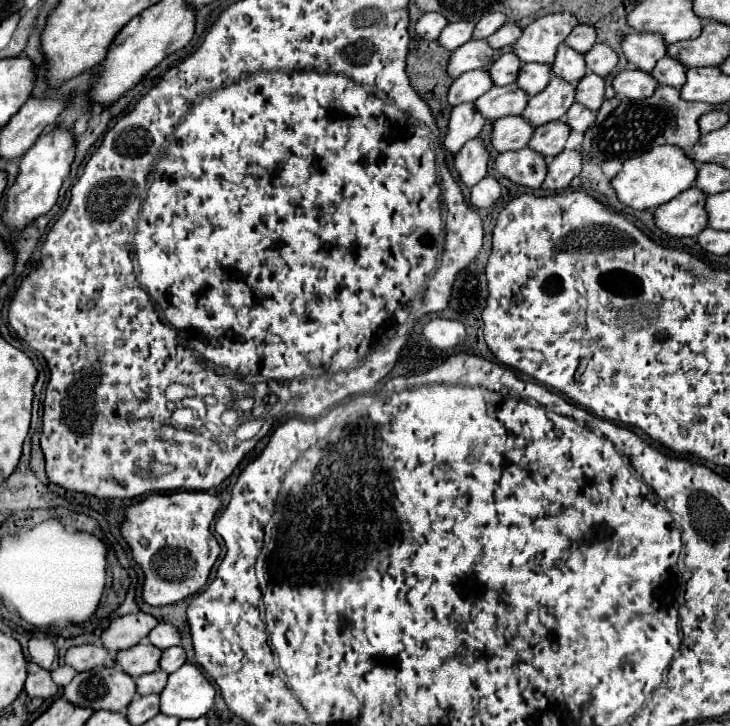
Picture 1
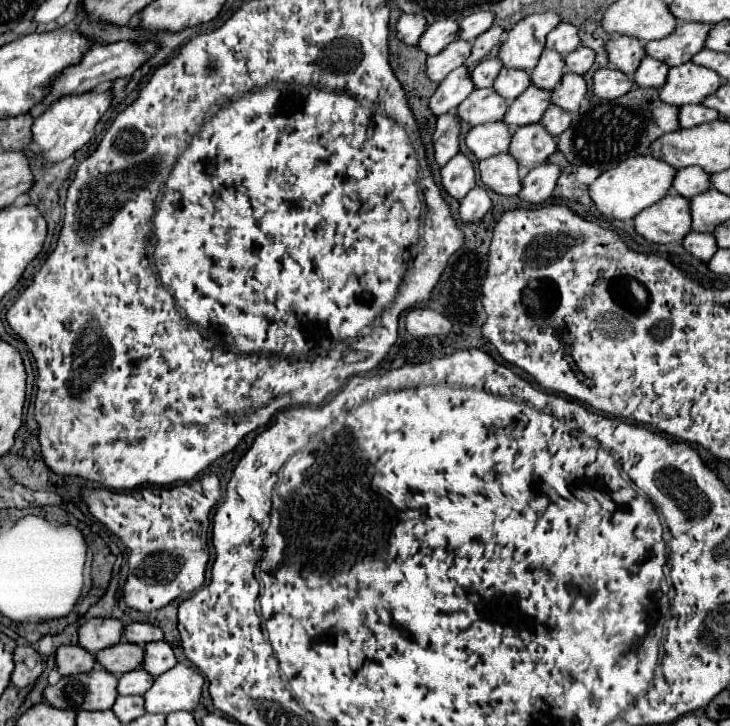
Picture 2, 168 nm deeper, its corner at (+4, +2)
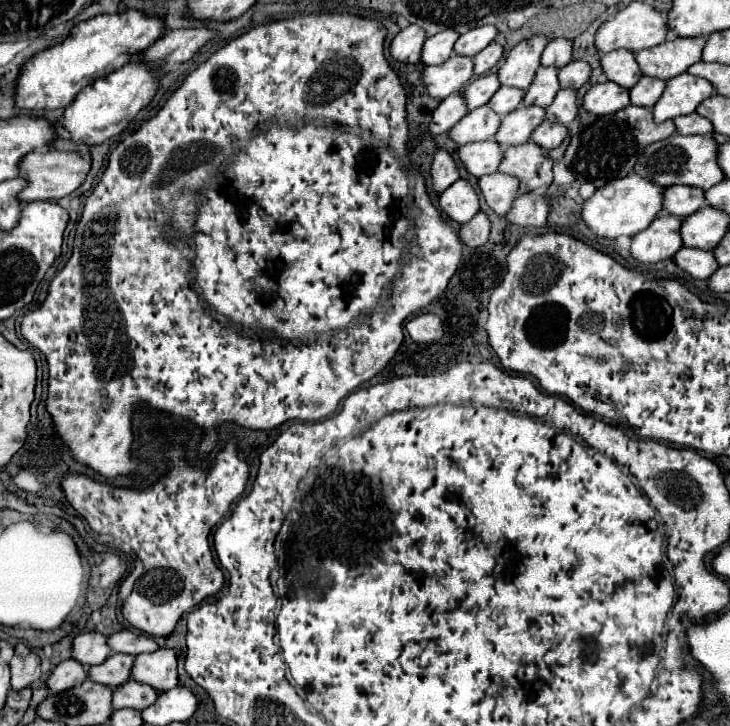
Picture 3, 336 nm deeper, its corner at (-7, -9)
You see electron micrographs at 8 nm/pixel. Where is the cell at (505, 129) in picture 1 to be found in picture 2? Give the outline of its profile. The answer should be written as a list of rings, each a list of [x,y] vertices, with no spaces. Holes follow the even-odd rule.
[[[496,121],[496,123],[484,123],[484,125],[472,127],[466,133],[464,143],[468,151],[480,161],[480,159],[506,153],[508,137],[512,137],[512,131],[508,129],[508,125],[504,125],[502,121]]]

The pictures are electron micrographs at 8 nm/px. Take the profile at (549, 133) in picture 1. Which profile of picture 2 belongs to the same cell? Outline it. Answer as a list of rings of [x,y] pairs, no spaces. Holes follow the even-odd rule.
[[[540,123],[514,129],[508,149],[508,153],[518,161],[522,169],[544,163],[548,155],[552,155],[554,151],[556,151],[556,141],[550,133],[544,133],[544,129],[540,129]]]

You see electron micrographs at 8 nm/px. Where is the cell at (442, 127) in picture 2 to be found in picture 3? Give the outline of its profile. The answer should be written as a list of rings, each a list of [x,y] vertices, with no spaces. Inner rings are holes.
[[[439,148],[435,152],[435,160],[433,160],[433,166],[431,166],[431,174],[433,174],[433,190],[439,192],[439,194],[445,188],[449,188],[455,180],[459,180],[457,162],[453,160],[453,156],[445,148]]]

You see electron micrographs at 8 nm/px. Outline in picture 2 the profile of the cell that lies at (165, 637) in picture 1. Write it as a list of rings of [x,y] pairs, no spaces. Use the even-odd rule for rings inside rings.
[[[128,623],[122,631],[122,639],[134,645],[146,645],[146,643],[164,639],[164,633],[160,627],[150,625],[150,623]]]

